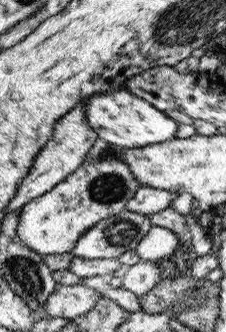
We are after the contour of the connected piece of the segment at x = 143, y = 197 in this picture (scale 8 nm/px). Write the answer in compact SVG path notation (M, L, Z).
M140 186L134 194L134 198L126 204L126 210L134 211L143 215L156 214L172 206L172 202L178 198L176 191L156 189Z

